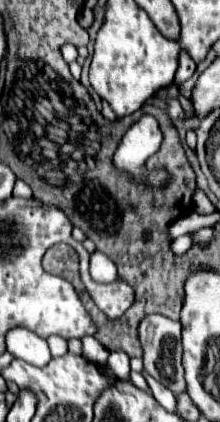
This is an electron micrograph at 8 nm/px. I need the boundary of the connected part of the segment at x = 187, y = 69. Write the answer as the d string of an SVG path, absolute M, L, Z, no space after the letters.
M182 52L182 54L180 54L180 62L178 62L178 70L176 70L176 76L174 76L174 82L176 82L176 84L186 82L186 80L194 74L194 70L196 70L194 60L192 60L186 52Z

